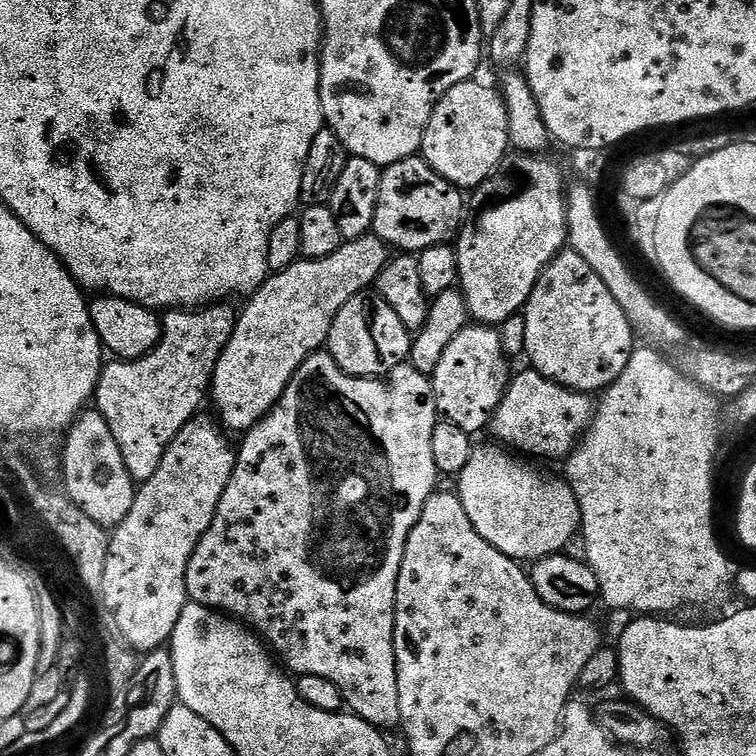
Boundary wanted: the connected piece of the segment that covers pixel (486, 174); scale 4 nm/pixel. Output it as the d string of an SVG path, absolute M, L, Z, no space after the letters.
M473 78L454 86L434 106L434 114L430 114L430 122L426 126L426 134L422 138L419 155L446 182L450 182L461 190L476 188L484 184L500 168L504 155L510 152L508 142L508 108L504 104L504 97L495 87L487 88L479 84L479 79Z

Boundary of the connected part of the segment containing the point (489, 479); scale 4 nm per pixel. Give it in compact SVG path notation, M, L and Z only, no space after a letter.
M495 443L492 444L484 444L481 448L480 445L473 447L470 462L466 462L458 477L458 483L460 483L458 495L462 506L466 506L466 514L470 514L470 522L474 530L478 530L478 534L482 534L482 538L490 542L490 546L494 546L499 552L517 562L525 562L524 560L535 562L541 560L543 556L563 553L567 549L564 547L572 539L576 540L581 531L579 504L571 486L559 475L558 477L547 476L532 465L535 463Z

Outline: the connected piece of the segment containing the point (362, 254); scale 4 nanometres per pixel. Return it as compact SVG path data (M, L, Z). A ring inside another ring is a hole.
M374 234L357 240L346 240L341 243L334 254L317 260L299 259L286 270L269 275L261 288L252 293L248 304L237 315L234 334L230 342L222 350L212 375L210 404L216 407L220 415L219 423L229 433L243 434L249 432L263 416L282 398L286 386L290 386L290 378L306 362L312 353L321 351L328 343L328 335L334 326L334 318L350 298L367 293L375 285L378 274L388 265L390 249Z

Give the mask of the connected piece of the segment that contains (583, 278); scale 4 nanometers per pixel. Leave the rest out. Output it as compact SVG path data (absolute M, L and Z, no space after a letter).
M565 250L544 267L522 309L524 348L538 374L571 392L600 394L626 369L634 349L634 329L606 282L590 270L586 258Z

